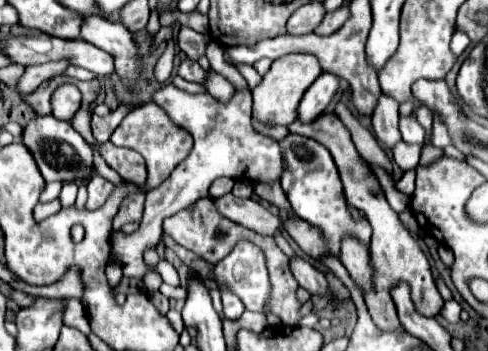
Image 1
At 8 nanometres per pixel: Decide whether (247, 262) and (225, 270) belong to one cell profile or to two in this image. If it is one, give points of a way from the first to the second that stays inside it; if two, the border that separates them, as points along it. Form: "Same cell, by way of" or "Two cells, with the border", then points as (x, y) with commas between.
Same cell, by way of (242, 256)

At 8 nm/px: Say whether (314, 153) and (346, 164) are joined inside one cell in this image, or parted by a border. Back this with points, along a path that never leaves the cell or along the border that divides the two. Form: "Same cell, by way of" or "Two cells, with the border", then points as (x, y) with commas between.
Two cells, with the border (290, 133), (312, 138), (331, 153), (339, 171), (345, 200), (349, 208), (351, 208)

